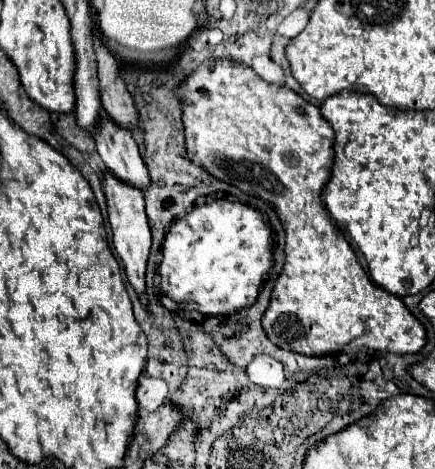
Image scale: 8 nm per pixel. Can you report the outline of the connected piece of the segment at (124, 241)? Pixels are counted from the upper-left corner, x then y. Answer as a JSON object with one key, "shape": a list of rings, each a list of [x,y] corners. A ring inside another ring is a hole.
{"shape":[[[104,171],[104,177],[102,177],[102,189],[104,189],[104,195],[106,195],[108,221],[110,221],[112,235],[114,235],[114,247],[124,261],[128,281],[132,283],[136,293],[146,303],[148,299],[146,299],[146,293],[144,293],[144,271],[146,271],[146,261],[148,261],[148,253],[150,253],[150,245],[152,245],[152,235],[150,235],[146,211],[144,211],[142,191],[136,191],[136,187],[128,187],[126,183],[120,183],[120,179],[112,179],[112,175],[108,175],[106,171]]]}

